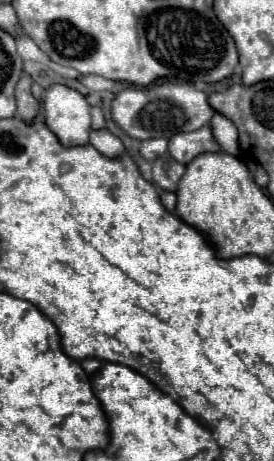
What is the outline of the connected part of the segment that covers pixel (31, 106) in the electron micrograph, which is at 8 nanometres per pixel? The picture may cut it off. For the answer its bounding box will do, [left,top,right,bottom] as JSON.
[16,76,42,124]

